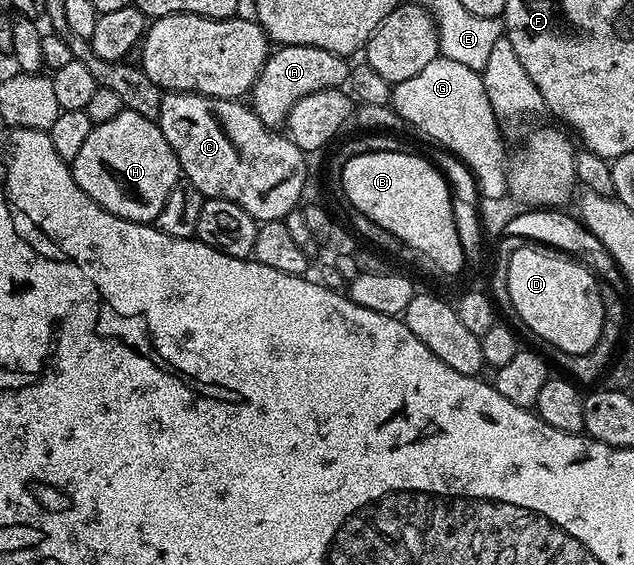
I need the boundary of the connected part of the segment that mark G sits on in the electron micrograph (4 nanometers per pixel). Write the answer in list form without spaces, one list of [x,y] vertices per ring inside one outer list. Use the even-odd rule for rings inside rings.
[[[439,57],[428,61],[428,65],[424,65],[416,77],[393,84],[393,107],[408,126],[427,135],[434,142],[432,144],[446,148],[462,159],[478,183],[481,198],[507,197],[508,151],[506,155],[503,128],[488,101],[488,93],[484,93],[484,81],[479,72],[451,59]]]

